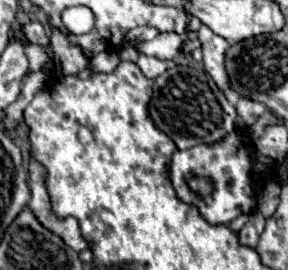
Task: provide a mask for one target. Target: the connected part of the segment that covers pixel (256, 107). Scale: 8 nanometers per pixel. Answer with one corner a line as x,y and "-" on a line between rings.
240,98
238,104
236,104
236,110
238,110
238,116
242,118
242,122
248,124
248,126
250,126
260,114
266,112
264,104
260,104
260,102
256,102
256,100
248,100
248,98

